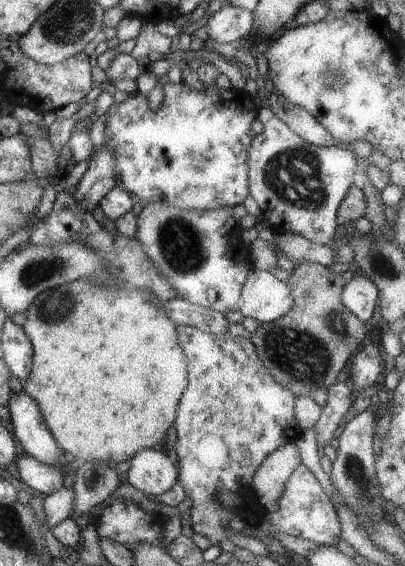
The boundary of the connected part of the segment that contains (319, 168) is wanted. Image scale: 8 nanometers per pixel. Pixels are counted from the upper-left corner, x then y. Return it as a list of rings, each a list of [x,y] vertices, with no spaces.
[[[258,108],[257,119],[263,123],[261,134],[257,134],[251,140],[251,146],[247,150],[248,166],[248,190],[259,206],[261,218],[273,220],[270,226],[281,226],[289,222],[291,233],[301,234],[310,242],[336,247],[339,244],[338,231],[341,222],[338,219],[338,211],[341,202],[347,196],[349,188],[354,185],[354,174],[358,170],[357,159],[359,155],[347,149],[345,146],[319,147],[309,144],[300,138],[291,128],[287,127],[270,108]]]

